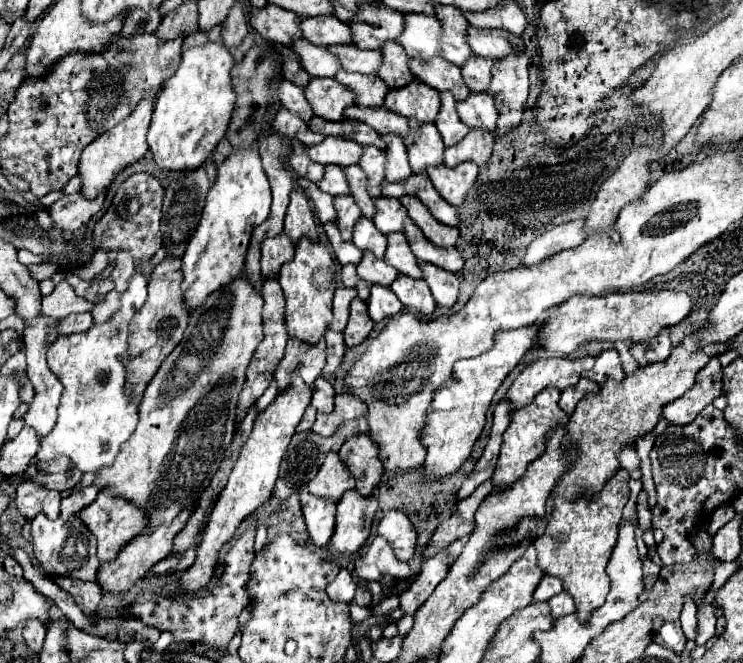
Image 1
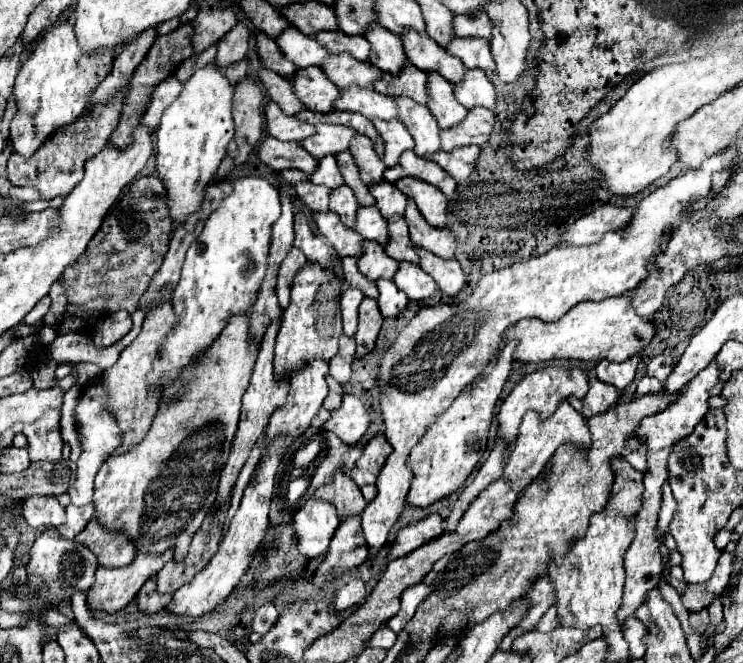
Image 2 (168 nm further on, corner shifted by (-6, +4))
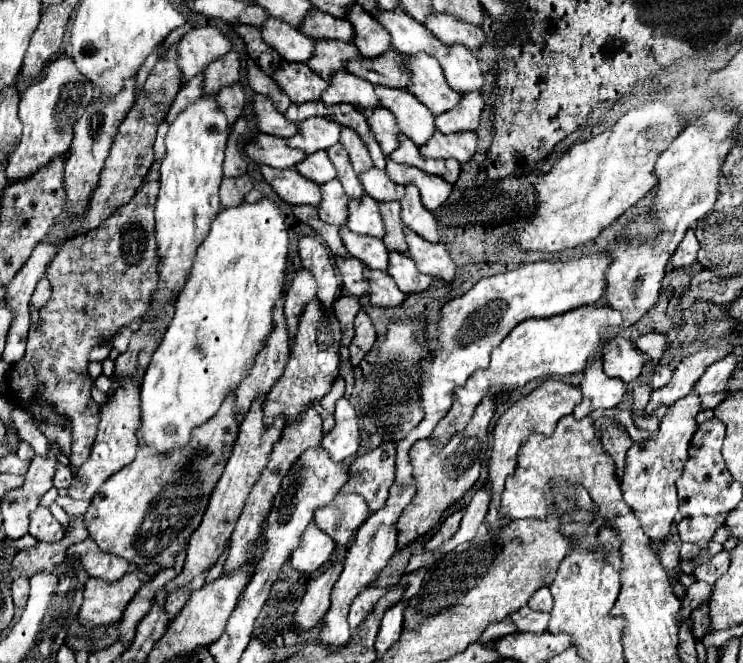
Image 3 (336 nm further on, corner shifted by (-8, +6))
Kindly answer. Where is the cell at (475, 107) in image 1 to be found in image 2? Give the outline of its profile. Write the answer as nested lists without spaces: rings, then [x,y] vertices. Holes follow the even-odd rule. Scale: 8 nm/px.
[[[467,70],[465,82],[461,86],[455,86],[455,98],[467,110],[473,110],[477,106],[495,110],[497,106],[495,88],[483,70]]]

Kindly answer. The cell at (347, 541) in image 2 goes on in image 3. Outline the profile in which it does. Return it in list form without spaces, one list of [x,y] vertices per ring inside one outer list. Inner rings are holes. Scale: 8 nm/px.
[[[331,564],[329,570],[319,574],[309,582],[309,588],[293,612],[293,628],[297,630],[311,630],[315,624],[323,620],[323,616],[329,610],[331,604],[331,590],[335,586],[335,580],[339,580],[339,574],[343,570],[343,564]]]

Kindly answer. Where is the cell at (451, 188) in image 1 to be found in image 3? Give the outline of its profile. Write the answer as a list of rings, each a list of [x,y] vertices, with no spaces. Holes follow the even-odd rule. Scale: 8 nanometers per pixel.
[[[439,130],[427,140],[427,144],[419,146],[419,152],[425,158],[457,158],[459,162],[467,162],[477,146],[475,132],[457,132],[455,136],[443,136]]]

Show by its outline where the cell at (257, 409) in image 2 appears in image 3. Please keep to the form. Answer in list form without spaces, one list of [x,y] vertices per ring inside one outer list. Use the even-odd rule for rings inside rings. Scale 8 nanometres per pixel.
[[[259,398],[259,402],[255,402],[251,406],[251,412],[245,416],[245,420],[239,428],[237,442],[231,450],[231,456],[229,456],[227,466],[223,470],[223,476],[219,478],[219,482],[213,488],[213,494],[211,494],[207,512],[203,516],[203,522],[193,532],[193,536],[189,540],[189,550],[187,550],[187,560],[185,560],[183,572],[165,586],[167,592],[173,592],[181,586],[187,586],[197,574],[203,574],[203,572],[207,572],[207,568],[215,566],[215,560],[223,554],[223,550],[227,548],[227,544],[231,540],[231,532],[235,530],[235,520],[239,520],[239,512],[243,510],[243,504],[245,504],[255,480],[259,480],[263,468],[267,466],[267,456],[271,454],[275,440],[279,440],[281,428],[283,428],[283,420],[279,420],[271,428],[263,426],[263,400]]]

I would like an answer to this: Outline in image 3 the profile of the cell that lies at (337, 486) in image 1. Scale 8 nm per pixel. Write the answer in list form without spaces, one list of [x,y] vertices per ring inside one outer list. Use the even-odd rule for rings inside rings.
[[[339,494],[329,506],[315,510],[315,524],[319,530],[327,532],[335,544],[345,546],[367,516],[369,508],[361,496]]]

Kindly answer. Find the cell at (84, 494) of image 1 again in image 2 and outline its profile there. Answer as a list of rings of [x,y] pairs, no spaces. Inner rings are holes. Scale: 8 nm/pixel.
[[[93,502],[85,504],[85,508],[77,508],[77,506],[67,506],[67,522],[63,526],[59,526],[59,534],[65,538],[75,538],[85,526],[87,522],[93,518],[95,510],[93,510]]]

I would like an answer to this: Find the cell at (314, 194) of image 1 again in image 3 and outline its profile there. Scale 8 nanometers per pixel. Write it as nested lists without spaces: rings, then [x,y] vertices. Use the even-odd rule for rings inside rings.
[[[259,166],[263,178],[271,184],[271,188],[277,192],[277,196],[281,200],[285,200],[287,204],[311,204],[317,206],[321,202],[321,188],[303,178],[295,168],[287,168],[287,170],[277,170],[271,166]]]

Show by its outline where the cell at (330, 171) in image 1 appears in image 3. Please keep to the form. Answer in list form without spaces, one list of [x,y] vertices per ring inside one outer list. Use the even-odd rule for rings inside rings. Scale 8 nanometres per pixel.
[[[313,152],[311,156],[305,156],[299,166],[295,166],[301,176],[307,176],[307,180],[315,180],[315,184],[325,184],[333,178],[337,178],[337,172],[327,156],[327,152]]]

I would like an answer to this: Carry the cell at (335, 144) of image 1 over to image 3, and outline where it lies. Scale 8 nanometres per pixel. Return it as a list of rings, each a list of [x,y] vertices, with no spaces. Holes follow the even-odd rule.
[[[315,116],[315,118],[307,118],[303,122],[299,122],[299,136],[291,136],[291,140],[287,140],[287,144],[291,148],[299,148],[305,154],[313,154],[317,150],[325,150],[333,144],[339,142],[339,130],[341,126]]]

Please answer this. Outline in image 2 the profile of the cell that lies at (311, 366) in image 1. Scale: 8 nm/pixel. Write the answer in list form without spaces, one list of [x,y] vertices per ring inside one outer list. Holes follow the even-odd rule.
[[[315,358],[315,360],[309,360],[303,368],[291,372],[291,378],[289,378],[291,390],[289,390],[287,402],[285,402],[285,406],[277,408],[271,414],[269,426],[267,426],[267,440],[265,440],[265,444],[271,438],[275,438],[277,434],[285,434],[287,440],[289,440],[289,444],[291,444],[299,434],[303,434],[309,428],[313,416],[317,414],[317,410],[321,408],[321,404],[323,404],[323,400],[327,396],[327,382],[325,382],[327,370],[329,370],[329,364],[327,362],[321,362],[319,358]]]

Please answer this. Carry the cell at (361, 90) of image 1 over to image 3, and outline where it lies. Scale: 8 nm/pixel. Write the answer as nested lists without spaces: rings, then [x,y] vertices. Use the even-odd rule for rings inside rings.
[[[313,40],[313,44],[315,52],[311,60],[307,60],[307,66],[313,68],[323,80],[329,80],[337,70],[345,70],[345,62],[359,56],[355,44],[343,44],[339,40]]]

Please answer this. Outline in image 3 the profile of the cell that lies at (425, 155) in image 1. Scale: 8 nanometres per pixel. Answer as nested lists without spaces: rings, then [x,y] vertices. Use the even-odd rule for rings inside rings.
[[[375,86],[375,94],[379,96],[381,106],[395,114],[399,130],[417,146],[425,144],[431,138],[431,134],[435,132],[435,116],[425,104],[411,96],[409,90]]]

